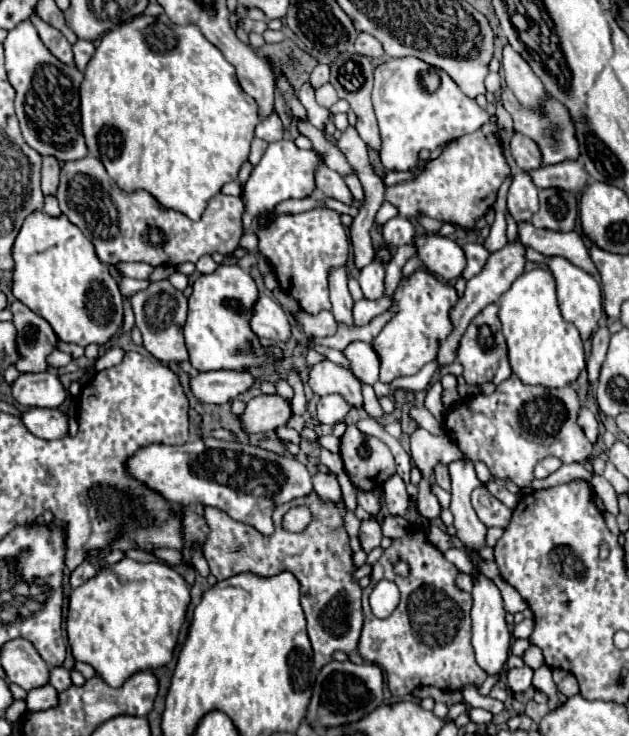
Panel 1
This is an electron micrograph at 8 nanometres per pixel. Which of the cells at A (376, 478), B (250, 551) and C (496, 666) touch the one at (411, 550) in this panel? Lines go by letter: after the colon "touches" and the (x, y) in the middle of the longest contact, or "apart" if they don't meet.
A: apart
B: touches (362, 620)
C: touches (470, 638)

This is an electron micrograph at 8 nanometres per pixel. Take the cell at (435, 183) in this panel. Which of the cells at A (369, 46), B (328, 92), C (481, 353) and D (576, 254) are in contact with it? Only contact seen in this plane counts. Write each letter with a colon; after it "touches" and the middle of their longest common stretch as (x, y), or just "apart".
A: apart
B: apart
C: apart
D: apart

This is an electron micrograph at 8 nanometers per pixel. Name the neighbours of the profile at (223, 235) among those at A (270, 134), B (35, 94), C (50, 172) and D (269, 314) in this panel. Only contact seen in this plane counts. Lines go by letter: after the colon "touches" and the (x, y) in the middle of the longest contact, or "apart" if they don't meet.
A: apart
B: touches (75, 159)
C: touches (58, 179)
D: apart

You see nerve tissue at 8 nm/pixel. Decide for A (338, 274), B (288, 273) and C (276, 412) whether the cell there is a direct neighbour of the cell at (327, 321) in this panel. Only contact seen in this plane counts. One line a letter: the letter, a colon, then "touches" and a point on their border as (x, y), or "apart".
A: touches (333, 316)
B: touches (313, 314)
C: apart

